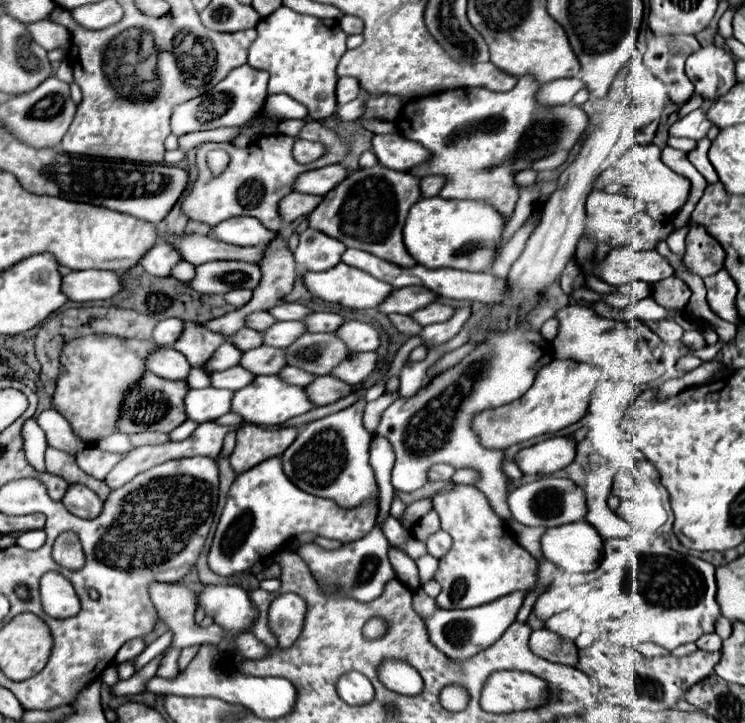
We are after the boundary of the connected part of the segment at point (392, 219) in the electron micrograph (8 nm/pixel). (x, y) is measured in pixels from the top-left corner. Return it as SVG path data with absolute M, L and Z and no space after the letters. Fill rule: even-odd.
M381 164L373 168L361 168L327 192L323 202L309 214L309 226L343 242L347 248L367 250L373 256L399 264L401 268L411 268L417 262L405 250L403 222L409 208L421 200L419 182L421 180L411 176L411 172L391 170Z

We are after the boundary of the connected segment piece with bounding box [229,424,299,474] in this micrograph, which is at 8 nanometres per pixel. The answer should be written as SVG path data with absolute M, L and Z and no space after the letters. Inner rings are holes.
M241 424L237 428L237 446L229 456L231 466L241 474L271 456L279 456L291 446L297 434L297 428L263 430L255 424Z

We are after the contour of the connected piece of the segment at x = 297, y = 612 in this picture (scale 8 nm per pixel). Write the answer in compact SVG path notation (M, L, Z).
M279 594L269 608L269 628L279 640L279 648L289 648L305 624L307 602L297 594Z

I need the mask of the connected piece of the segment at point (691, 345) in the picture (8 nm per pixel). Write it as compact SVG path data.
M698 330L685 331L682 342L691 350L699 350L706 346L706 341L702 333Z

